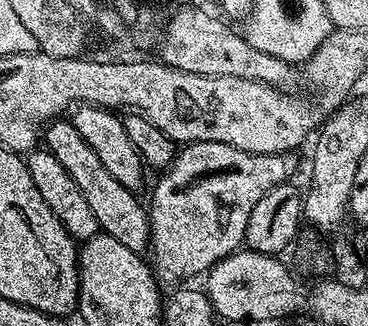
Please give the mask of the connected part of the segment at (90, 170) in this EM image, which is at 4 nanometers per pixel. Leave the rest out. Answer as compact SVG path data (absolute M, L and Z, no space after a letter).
M68 119L49 121L42 129L42 145L50 155L54 155L54 159L58 159L58 163L62 163L62 167L66 167L66 175L78 183L78 191L82 191L90 211L94 211L94 219L98 219L100 232L118 239L122 247L130 247L130 251L143 254L149 248L152 236L145 202L143 205L133 190L122 187L122 183L118 183L118 179L106 171L94 147L82 139L78 127L74 127Z

